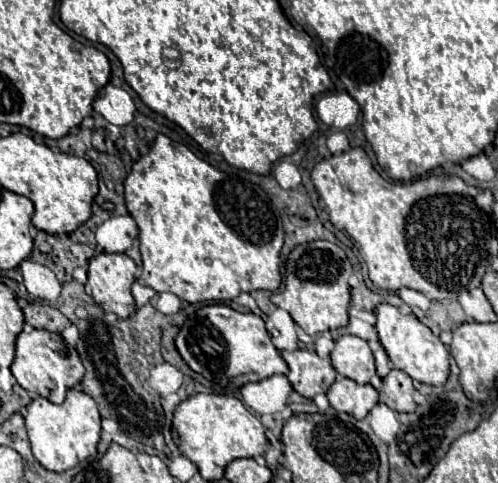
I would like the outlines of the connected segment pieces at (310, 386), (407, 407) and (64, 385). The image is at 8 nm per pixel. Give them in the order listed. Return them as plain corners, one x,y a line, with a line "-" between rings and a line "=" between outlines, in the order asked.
293,350
281,352
289,366
289,382
291,386
305,398
313,398
315,394
327,392
327,388
335,382
335,368
327,358
319,358
309,350
=
391,370
383,378
383,386
379,390
381,402
397,412
415,412
417,404
413,402
413,380
403,370
=
47,330
21,332
15,342
15,360
11,364
11,372
17,378
19,386
23,386
29,394
39,394
53,404
61,404
65,400
65,390
79,384
83,378
83,364
75,348
65,346
59,334

